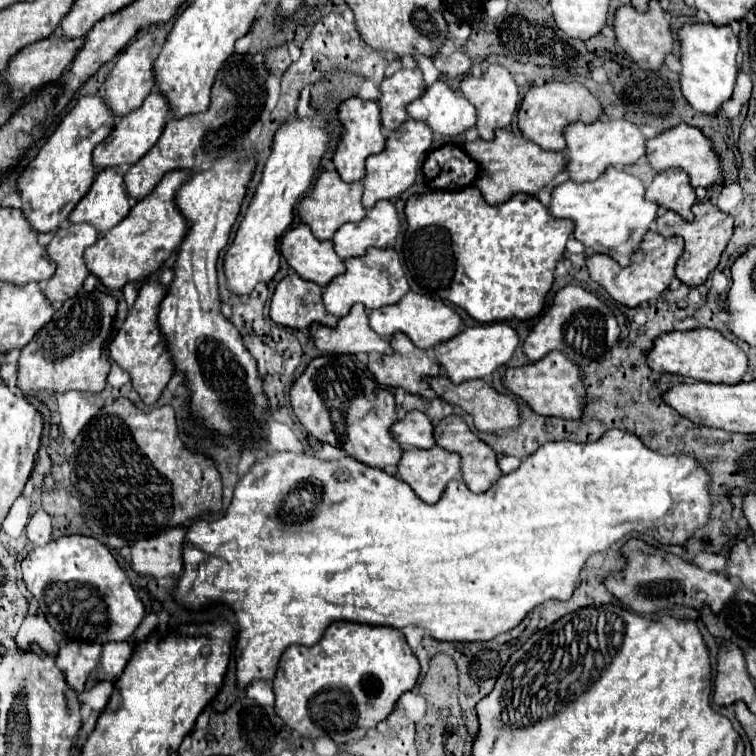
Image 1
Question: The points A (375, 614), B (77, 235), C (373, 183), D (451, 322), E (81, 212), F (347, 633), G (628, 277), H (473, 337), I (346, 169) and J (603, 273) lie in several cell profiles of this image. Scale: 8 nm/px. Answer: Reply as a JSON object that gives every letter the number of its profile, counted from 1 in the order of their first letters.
{"A":1,"B":2,"C":3,"D":4,"E":5,"F":6,"G":7,"H":8,"I":9,"J":7}

